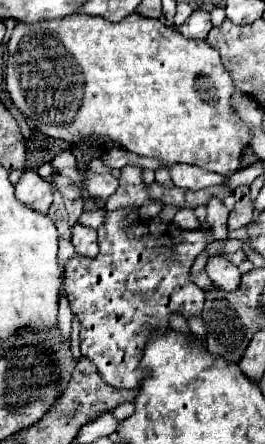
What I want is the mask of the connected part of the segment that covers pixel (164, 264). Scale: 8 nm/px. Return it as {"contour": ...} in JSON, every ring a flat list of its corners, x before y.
{"contour":[[120,208,108,212,104,226,98,228,100,254,94,258,86,258,80,254,70,258,66,270,66,294,72,312,76,312,80,320,82,356,90,358,96,364,98,372,108,384,112,384,114,388,136,388,140,384,142,372,138,364,148,338,148,332,142,328,144,324,164,330,168,328,168,314,172,312,180,312,184,318,200,316,204,292,188,278,188,272,192,262,208,242,212,242,212,230,182,230,176,226,172,228,172,224,164,224,158,218,136,220,132,226,126,226,124,212]]}

